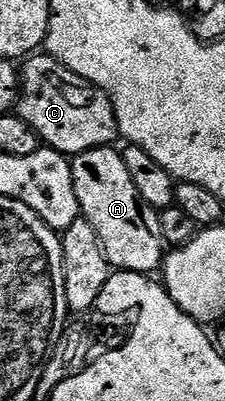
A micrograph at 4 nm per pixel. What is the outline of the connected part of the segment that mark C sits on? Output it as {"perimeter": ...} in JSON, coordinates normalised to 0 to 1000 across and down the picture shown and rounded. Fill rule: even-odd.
{"perimeter":[[[204,135],[142,137],[102,165],[76,287],[173,337],[204,367],[329,394],[418,369],[471,369],[516,357],[529,317],[511,277],[449,222],[413,217],[378,195],[324,185],[284,160]]]}

